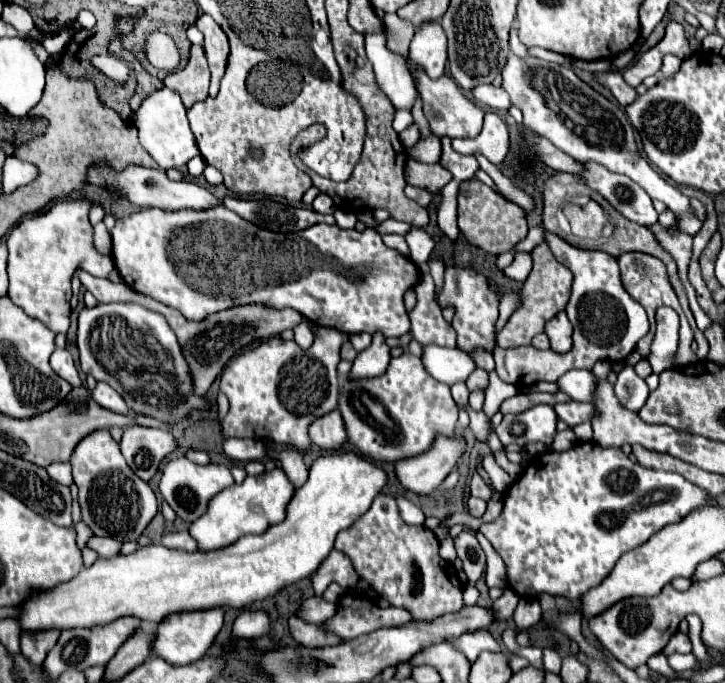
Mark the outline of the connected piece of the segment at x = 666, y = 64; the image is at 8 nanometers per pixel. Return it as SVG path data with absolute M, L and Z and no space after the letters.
M665 56L665 60L663 60L663 78L671 80L675 76L675 72L679 70L679 66L681 66L681 60L677 56Z

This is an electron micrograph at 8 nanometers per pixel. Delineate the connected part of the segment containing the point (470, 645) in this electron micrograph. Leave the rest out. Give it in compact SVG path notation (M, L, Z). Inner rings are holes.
M487 630L485 632L465 632L465 636L457 636L457 640L449 640L449 644L453 644L453 648L465 654L471 664L477 660L477 656L483 650L499 652L499 644Z

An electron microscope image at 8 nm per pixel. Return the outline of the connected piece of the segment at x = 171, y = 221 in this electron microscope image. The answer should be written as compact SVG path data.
M225 206L203 212L163 212L159 208L147 208L119 218L113 228L113 256L127 286L165 306L177 308L189 320L203 320L211 312L239 304L265 302L275 308L293 308L317 326L337 328L345 334L381 332L393 338L401 338L411 330L403 296L421 280L417 264L385 246L381 234L373 228L359 232L343 230L335 224L315 224L295 234L275 234L249 224Z

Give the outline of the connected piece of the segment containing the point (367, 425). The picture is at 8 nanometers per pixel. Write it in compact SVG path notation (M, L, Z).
M411 352L401 354L399 358L393 358L389 362L389 368L383 376L373 380L345 380L339 388L339 410L345 420L345 430L349 436L349 442L357 446L365 456L379 462L399 462L405 458L413 458L419 454L425 454L437 436L457 436L457 404L451 398L449 386L433 380L429 372L425 372L425 366L421 364L421 358L413 356Z

